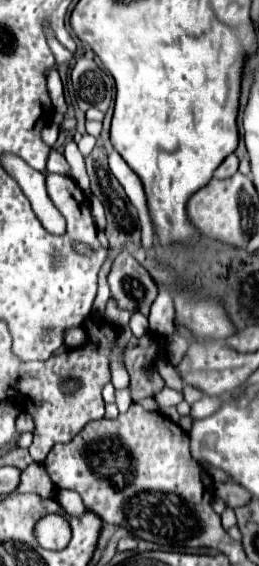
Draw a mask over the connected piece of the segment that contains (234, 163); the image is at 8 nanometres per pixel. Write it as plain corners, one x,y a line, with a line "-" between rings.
231,154
231,156
227,156
227,158
221,162
221,166
215,170
213,178
217,178
217,180
225,180
225,178
233,176
233,174
237,172
237,168
239,168
239,158
237,158
235,154

